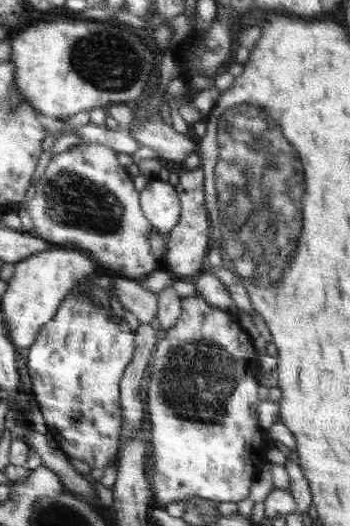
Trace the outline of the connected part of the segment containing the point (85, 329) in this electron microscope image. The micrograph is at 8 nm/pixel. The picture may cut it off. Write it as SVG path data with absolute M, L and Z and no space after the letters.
M75 290L61 302L61 305L58 305L55 317L41 327L34 344L28 348L29 354L27 355L28 358L25 363L28 367L28 372L30 375L32 393L34 394L34 398L36 399L40 412L42 413L45 423L47 424L47 432L53 436L57 448L62 453L65 453L65 455L68 457L87 463L87 465L94 470L103 470L107 468L107 466L113 464L113 457L115 457L115 454L117 454L120 429L122 428L123 423L119 397L119 382L121 381L122 373L125 373L126 365L129 365L129 362L133 361L133 329L129 327L129 324L127 324L124 318L116 316L112 312L111 308L107 306L107 304L105 304L103 308L97 308L97 306L94 306L91 303L89 294L83 294L83 290Z

